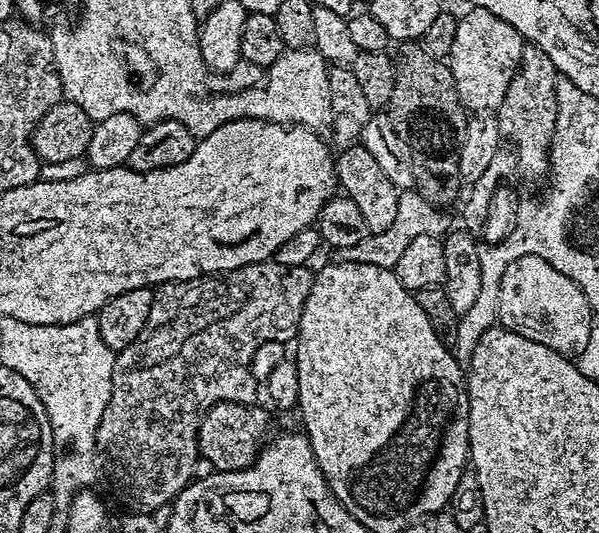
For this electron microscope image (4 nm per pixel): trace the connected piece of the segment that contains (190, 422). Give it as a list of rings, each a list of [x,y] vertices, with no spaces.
[[[275,260],[255,262],[237,270],[227,270],[224,274],[191,278],[188,282],[166,282],[153,293],[150,316],[146,316],[146,328],[138,332],[138,340],[116,354],[114,376],[112,377],[112,391],[110,404],[106,404],[106,412],[102,412],[102,420],[98,424],[96,433],[96,458],[101,471],[108,473],[116,494],[128,505],[132,512],[157,512],[176,501],[177,496],[193,481],[196,472],[196,460],[200,457],[198,448],[198,428],[204,419],[204,413],[219,402],[237,402],[243,406],[251,406],[257,401],[258,383],[252,375],[252,361],[254,352],[267,342],[291,343],[298,332],[298,324],[302,316],[302,308],[306,304],[306,296],[310,296],[313,271],[308,266],[287,266],[278,264]]]

